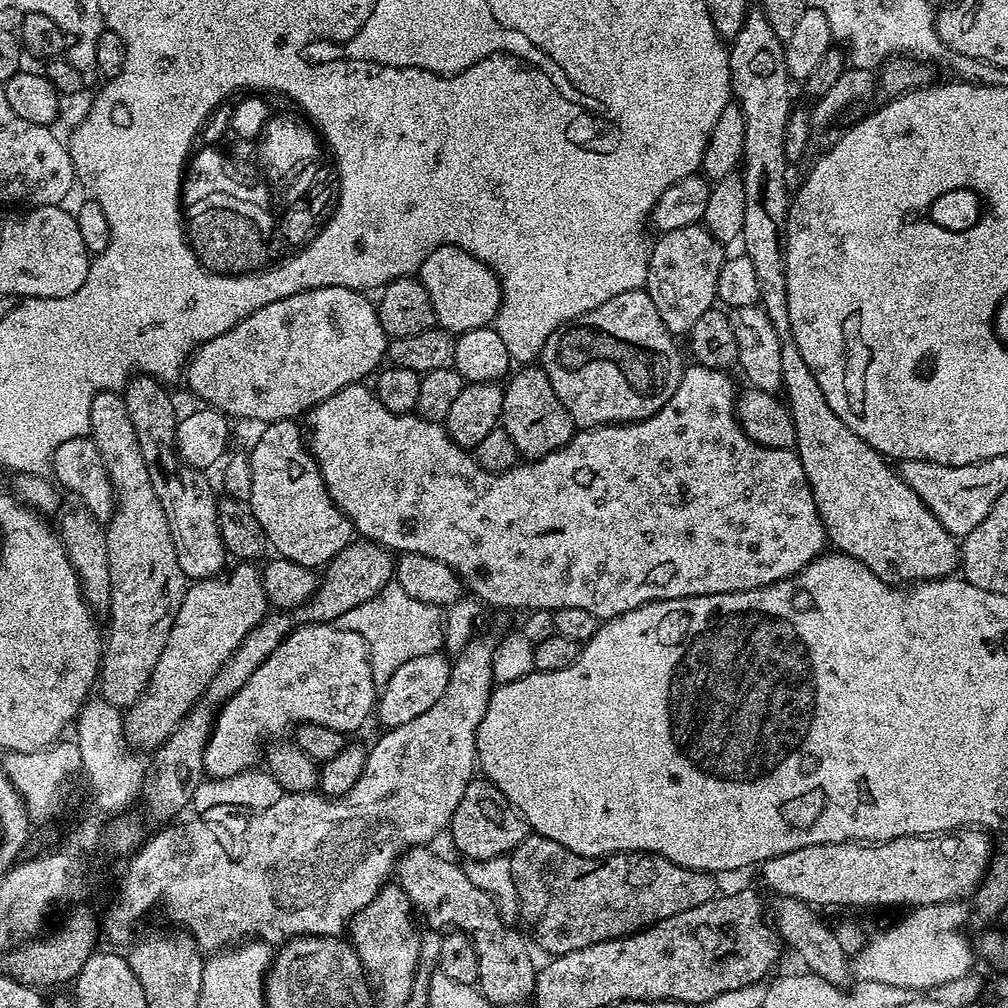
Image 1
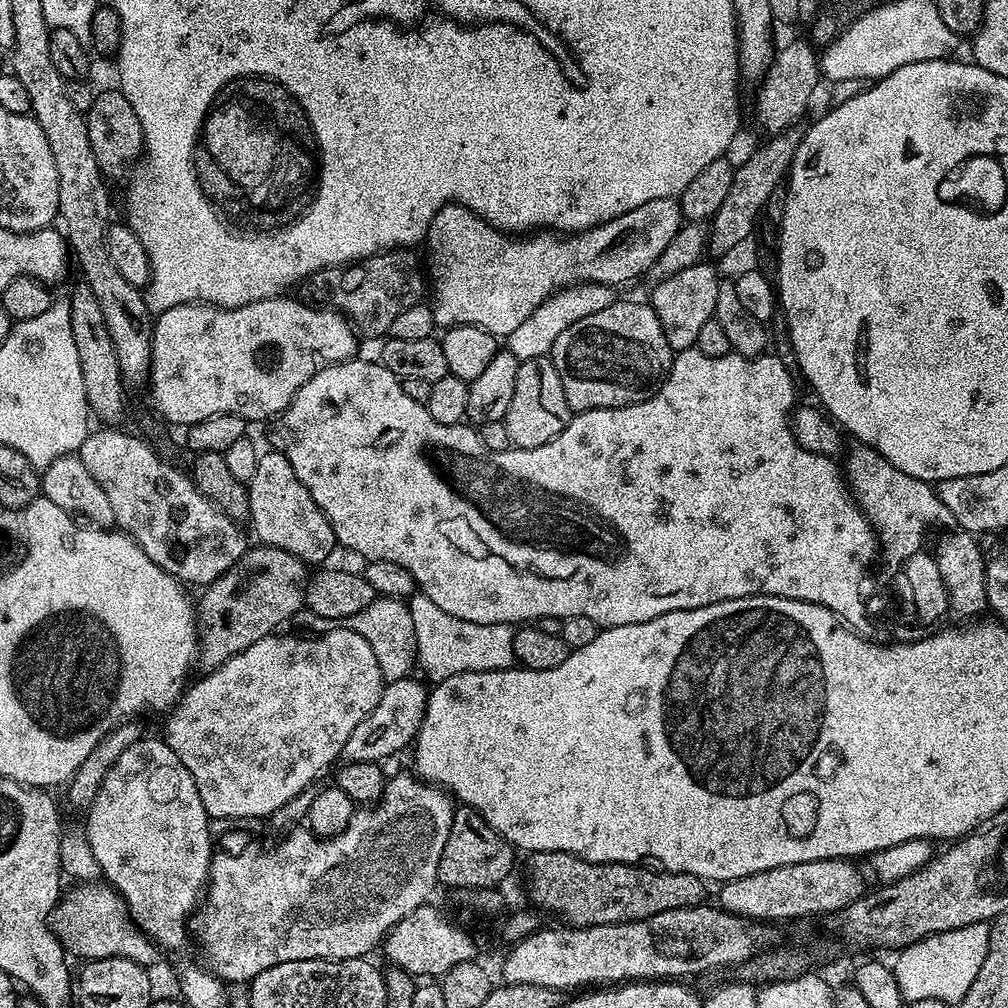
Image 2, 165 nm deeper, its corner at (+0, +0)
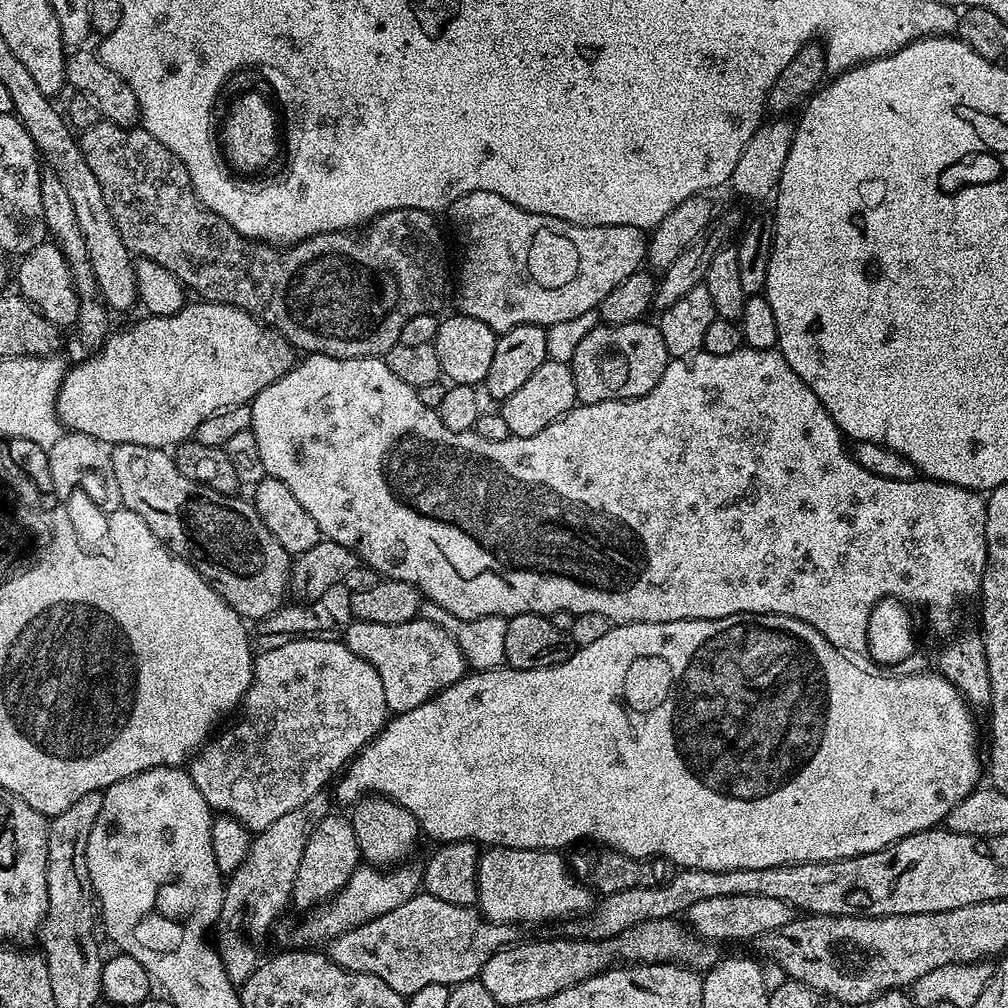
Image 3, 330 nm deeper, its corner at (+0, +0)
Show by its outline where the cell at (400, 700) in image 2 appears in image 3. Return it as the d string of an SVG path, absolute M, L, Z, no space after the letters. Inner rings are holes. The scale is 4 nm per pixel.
M324 790L314 794L314 798L302 802L302 806L282 814L282 818L266 826L266 830L255 833L247 845L243 862L231 869L227 877L220 916L214 925L215 935L217 932L220 937L215 937L214 947L222 958L226 974L237 986L248 980L261 964L260 947L272 923L292 899L292 887L296 885L298 865L302 862L306 842L310 834L314 834L314 826L318 826L323 816L329 815L327 794Z

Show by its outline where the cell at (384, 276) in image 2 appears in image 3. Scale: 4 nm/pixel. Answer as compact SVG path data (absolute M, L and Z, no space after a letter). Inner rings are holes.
M101 119L100 123L83 129L79 133L78 139L80 149L90 166L90 170L94 170L94 178L98 178L98 186L102 186L102 194L106 194L106 206L110 206L110 214L118 226L118 234L133 257L158 262L158 266L166 266L166 270L170 270L170 274L174 274L184 283L185 289L192 291L193 288L200 295L197 297L201 301L209 304L232 304L235 308L248 312L255 320L273 328L282 338L286 338L292 343L293 348L301 353L333 356L343 360L366 358L367 356L382 358L393 346L400 343L402 326L406 326L406 322L410 322L410 318L418 318L418 314L426 314L427 312L439 313L439 308L444 304L444 295L447 292L449 295L448 256L444 253L443 246L440 245L440 228L436 225L437 217L426 210L399 208L374 217L360 231L323 232L287 246L265 244L263 240L251 240L242 234L238 234L238 230L234 230L234 226L230 226L230 222L226 222L218 214L214 214L210 209L205 208L196 199L194 186L190 182L190 174L186 170L186 166L170 149L162 146L162 142L158 142L158 138L154 138L154 134L150 134L143 126L123 128L118 124L113 124L110 120Z

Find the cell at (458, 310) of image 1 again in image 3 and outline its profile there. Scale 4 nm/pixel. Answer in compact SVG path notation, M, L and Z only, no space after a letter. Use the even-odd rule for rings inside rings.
M478 190L458 198L446 212L447 215L452 215L453 226L464 235L464 257L460 260L460 281L457 284L455 281L454 284L456 304L460 307L457 308L459 315L478 318L478 322L486 322L486 326L490 326L490 330L494 330L497 334L510 330L514 326L523 324L551 326L558 322L570 322L570 318L578 318L587 312L596 312L602 298L606 298L606 294L610 294L610 290L614 290L614 286L618 286L618 282L626 282L626 278L630 278L630 274L641 271L648 254L648 236L634 226L590 226L587 228L581 224L566 222L562 218L527 212L514 206L514 202L506 202L506 198L502 198L498 194L490 194L486 190Z

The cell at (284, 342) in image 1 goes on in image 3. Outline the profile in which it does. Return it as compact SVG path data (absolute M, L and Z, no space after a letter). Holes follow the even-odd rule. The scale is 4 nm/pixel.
M207 302L185 303L178 314L169 316L145 315L144 320L137 324L132 324L129 328L124 328L121 332L113 331L108 339L91 353L89 360L84 360L81 364L76 364L67 369L64 380L58 390L56 399L56 413L61 425L65 429L82 434L90 434L90 438L100 441L105 446L115 446L117 444L133 444L134 446L150 446L151 448L171 449L173 446L182 443L183 440L191 440L196 435L198 426L202 418L210 418L210 414L220 412L223 408L229 408L235 404L251 404L252 400L270 382L278 382L282 374L286 374L298 363L297 349L286 338L282 338L273 328L269 328L255 320L251 314L244 312L240 308L235 308L232 304L209 304Z

